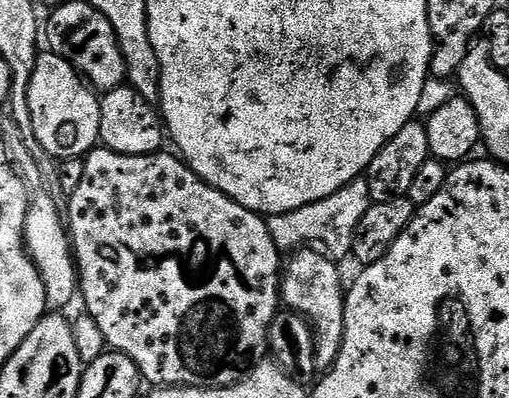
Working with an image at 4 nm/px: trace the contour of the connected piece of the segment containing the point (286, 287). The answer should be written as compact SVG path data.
M304 247L290 257L291 262L286 262L281 273L281 301L313 327L315 368L326 371L333 367L345 335L345 281L343 285L343 277L335 266L338 264L326 252Z

